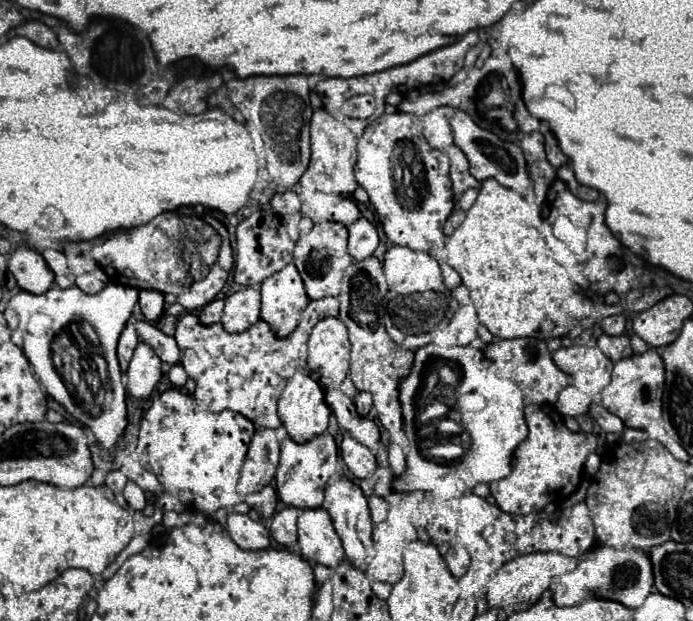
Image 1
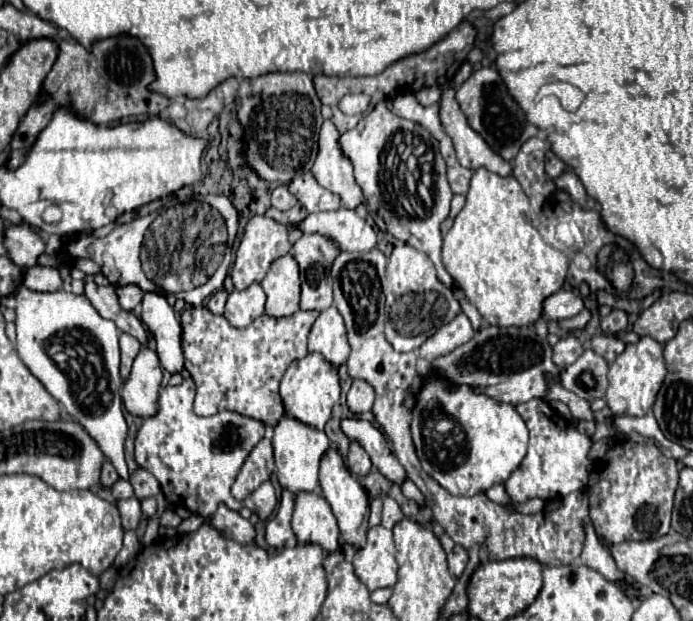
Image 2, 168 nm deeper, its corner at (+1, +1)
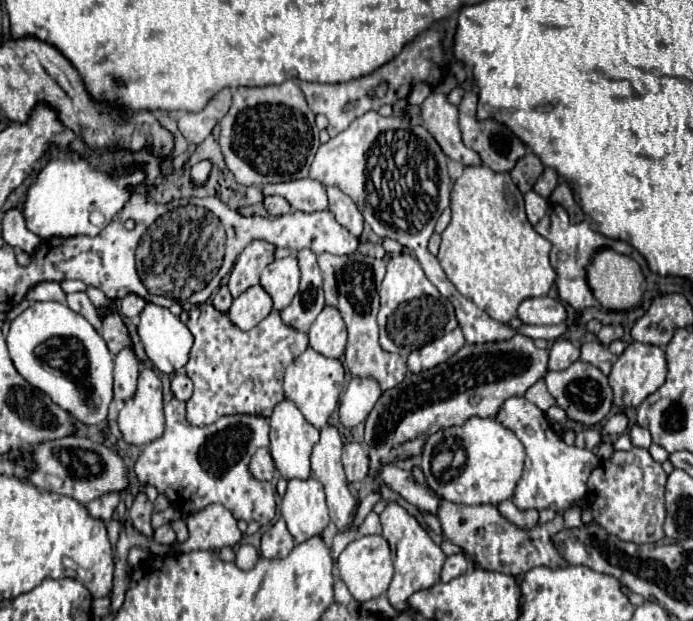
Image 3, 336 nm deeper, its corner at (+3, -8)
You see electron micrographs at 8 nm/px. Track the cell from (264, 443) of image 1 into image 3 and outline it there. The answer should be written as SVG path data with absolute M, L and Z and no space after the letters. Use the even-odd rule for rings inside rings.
M258 448L256 450L256 454L252 456L252 462L250 462L250 472L258 480L272 480L272 476L274 476L274 460L272 460L268 448Z

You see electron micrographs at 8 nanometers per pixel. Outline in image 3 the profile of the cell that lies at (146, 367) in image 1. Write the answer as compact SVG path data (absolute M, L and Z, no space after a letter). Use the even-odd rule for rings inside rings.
M150 368L140 372L138 390L120 410L118 428L124 442L134 446L144 446L162 436L162 382Z

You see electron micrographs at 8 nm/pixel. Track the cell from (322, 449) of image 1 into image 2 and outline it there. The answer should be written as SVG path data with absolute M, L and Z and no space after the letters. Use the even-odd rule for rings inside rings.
M282 417L280 423L274 427L272 437L274 447L274 459L276 459L276 477L282 489L288 489L290 493L302 493L302 491L316 491L318 489L318 473L320 473L320 461L330 449L330 441L324 431L318 431L314 427L308 427L296 419Z

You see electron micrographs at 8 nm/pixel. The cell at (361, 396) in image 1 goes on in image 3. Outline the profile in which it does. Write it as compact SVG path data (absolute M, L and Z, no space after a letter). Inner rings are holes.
M354 376L340 400L340 420L346 428L358 426L378 402L382 390L372 378Z

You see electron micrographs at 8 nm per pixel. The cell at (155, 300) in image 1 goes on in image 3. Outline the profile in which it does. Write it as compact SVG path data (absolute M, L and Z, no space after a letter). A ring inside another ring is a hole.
M146 304L146 308L140 312L138 336L144 344L148 358L154 362L154 366L158 370L162 370L166 374L174 374L174 372L180 372L186 366L194 336L190 334L188 326L178 316L174 316L168 308L160 308L156 304Z

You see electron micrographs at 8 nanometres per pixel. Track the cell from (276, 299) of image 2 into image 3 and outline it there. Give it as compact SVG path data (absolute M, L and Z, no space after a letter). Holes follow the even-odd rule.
M296 256L274 260L260 276L260 284L274 300L274 310L282 310L292 302L294 294L298 292L298 282L300 270Z

